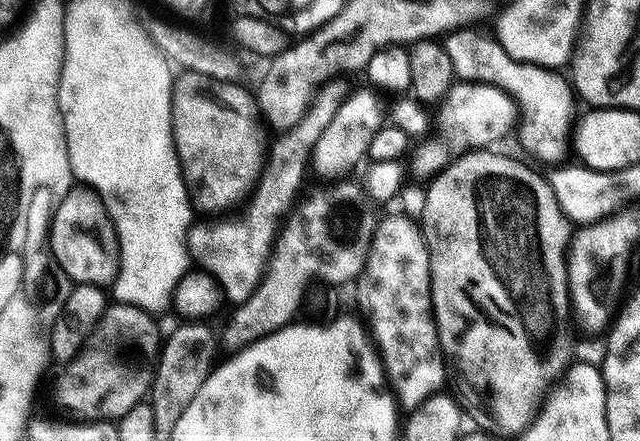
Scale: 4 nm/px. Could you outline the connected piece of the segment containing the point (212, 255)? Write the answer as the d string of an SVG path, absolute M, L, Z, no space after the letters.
M333 80L321 86L300 123L275 135L272 146L270 142L267 147L260 175L250 190L252 199L233 222L196 220L188 229L189 259L215 280L220 286L221 295L227 301L229 298L232 304L245 302L264 275L264 267L268 265L268 256L272 252L272 243L276 240L282 219L291 211L301 193L304 173L309 173L312 147L329 127L330 120L350 93L350 86L344 82L347 81Z

